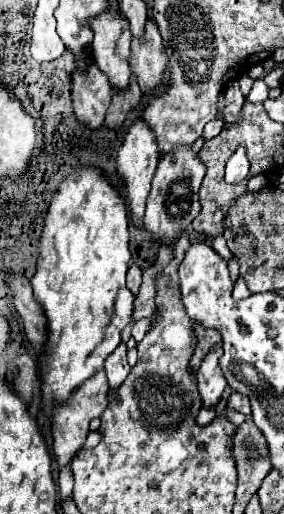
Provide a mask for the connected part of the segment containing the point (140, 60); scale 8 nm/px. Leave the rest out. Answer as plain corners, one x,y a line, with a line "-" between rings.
154,21
146,23
142,39
132,39
132,73
138,77
142,93
154,91
162,83
164,69
168,67
168,57
164,53
162,37

